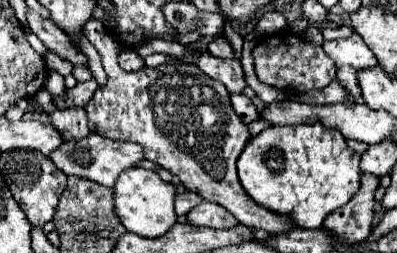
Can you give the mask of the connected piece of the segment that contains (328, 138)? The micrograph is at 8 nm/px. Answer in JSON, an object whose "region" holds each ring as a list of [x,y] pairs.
{"region":[[[299,125],[299,127],[269,127],[265,131],[261,131],[259,135],[255,135],[247,147],[243,149],[243,153],[239,155],[239,161],[237,161],[237,169],[239,169],[239,179],[241,179],[241,185],[245,189],[245,193],[261,207],[273,211],[273,213],[279,213],[279,215],[287,215],[291,219],[291,223],[295,227],[303,227],[303,229],[319,229],[325,221],[325,217],[329,213],[333,213],[335,209],[343,207],[359,189],[359,155],[355,155],[347,145],[345,145],[345,137],[341,133],[335,133],[333,129],[323,129],[323,125]]]}

